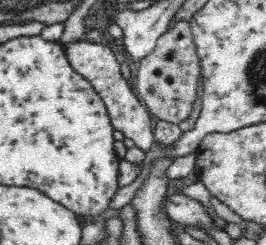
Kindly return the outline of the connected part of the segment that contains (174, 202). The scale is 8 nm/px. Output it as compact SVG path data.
M182 193L170 195L163 202L165 213L175 224L195 225L199 229L214 228L214 223L206 215L202 206L198 201L190 199Z

